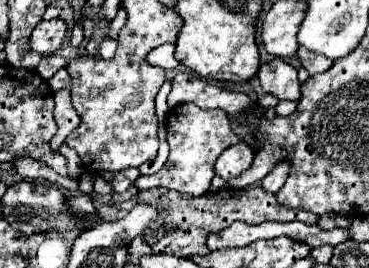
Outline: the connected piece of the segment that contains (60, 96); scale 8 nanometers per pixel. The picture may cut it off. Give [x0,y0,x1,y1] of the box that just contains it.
[52,89,80,151]

